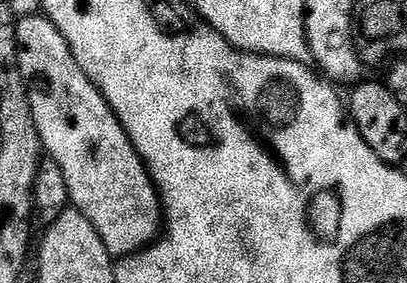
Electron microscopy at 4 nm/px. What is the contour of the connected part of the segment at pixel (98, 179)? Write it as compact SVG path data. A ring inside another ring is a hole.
M26 16L17 23L18 28L18 70L26 84L28 104L32 108L32 120L38 129L42 149L64 174L64 184L68 184L70 206L96 228L96 232L111 259L121 260L139 250L146 249L159 237L164 226L162 203L158 189L150 179L150 174L141 156L131 144L130 138L118 122L118 117L110 111L101 92L90 83L86 74L76 64L64 36L45 16Z

